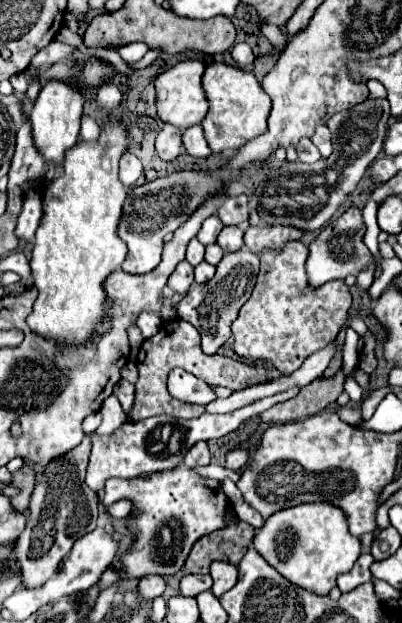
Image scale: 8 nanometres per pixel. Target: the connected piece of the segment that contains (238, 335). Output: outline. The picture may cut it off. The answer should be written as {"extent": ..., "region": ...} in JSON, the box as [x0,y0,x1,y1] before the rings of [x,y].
{"extent":[232,240,352,374],"region":[[[300,240],[288,242],[280,252],[262,252],[254,292],[232,322],[238,356],[266,360],[282,374],[292,374],[310,354],[326,348],[336,338],[352,304],[350,290],[344,280],[332,280],[312,290],[304,272],[306,256],[308,246]]]}

